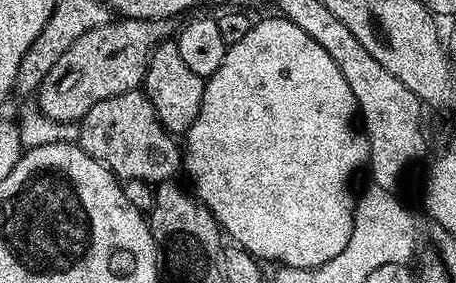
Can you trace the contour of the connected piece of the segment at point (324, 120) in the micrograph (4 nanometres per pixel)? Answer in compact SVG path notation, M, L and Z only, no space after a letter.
M257 18L250 33L246 33L242 41L229 47L222 65L218 65L213 75L207 76L198 117L182 139L182 167L185 172L188 170L187 182L196 198L207 205L212 216L220 224L223 234L227 238L229 235L235 246L248 251L257 260L269 259L273 265L320 267L333 260L350 239L357 200L354 191L352 193L352 178L355 177L356 170L363 168L369 160L368 140L358 126L354 93L350 93L350 85L346 85L346 77L342 77L342 69L334 65L334 57L330 57L330 53L326 53L326 49L322 49L322 45L318 45L314 37L302 33L302 29L289 19L275 18Z

